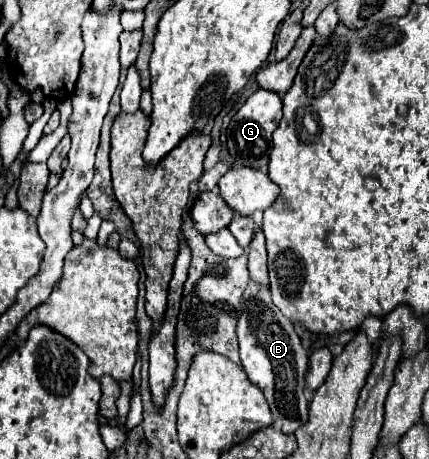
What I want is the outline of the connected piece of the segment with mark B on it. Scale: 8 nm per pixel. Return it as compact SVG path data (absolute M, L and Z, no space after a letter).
M252 280L242 296L242 314L236 326L236 334L240 342L242 368L248 374L248 380L264 392L274 416L274 424L284 434L294 434L296 428L308 420L308 400L304 398L308 354L302 348L292 322L284 318L284 314L280 314L280 310L274 306L270 292L264 286L256 286Z

